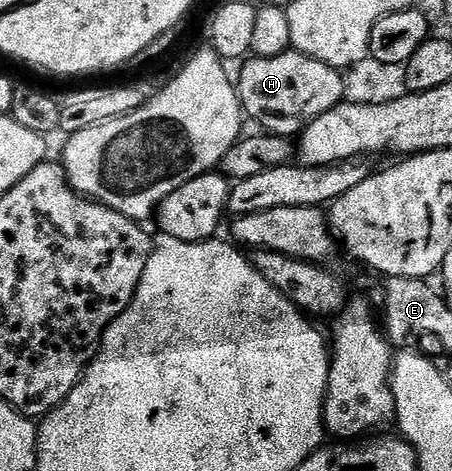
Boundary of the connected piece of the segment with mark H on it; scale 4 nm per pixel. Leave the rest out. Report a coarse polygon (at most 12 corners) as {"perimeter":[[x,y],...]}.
{"perimeter":[[294,48],[248,57],[239,104],[298,136],[344,101],[343,77]]}

